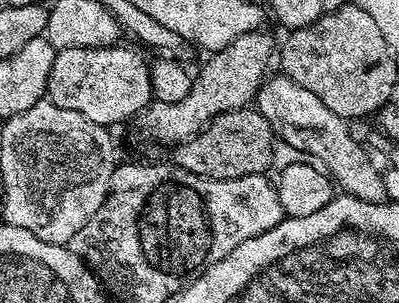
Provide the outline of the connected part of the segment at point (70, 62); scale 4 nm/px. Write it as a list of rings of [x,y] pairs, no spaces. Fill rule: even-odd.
[[[72,45],[69,49],[56,51],[53,69],[49,69],[49,85],[46,98],[53,105],[61,105],[61,109],[73,109],[73,113],[81,113],[81,117],[89,117],[97,125],[110,128],[111,123],[123,123],[126,119],[134,120],[152,102],[151,68],[149,59],[142,55],[138,46],[123,47],[89,47]]]

